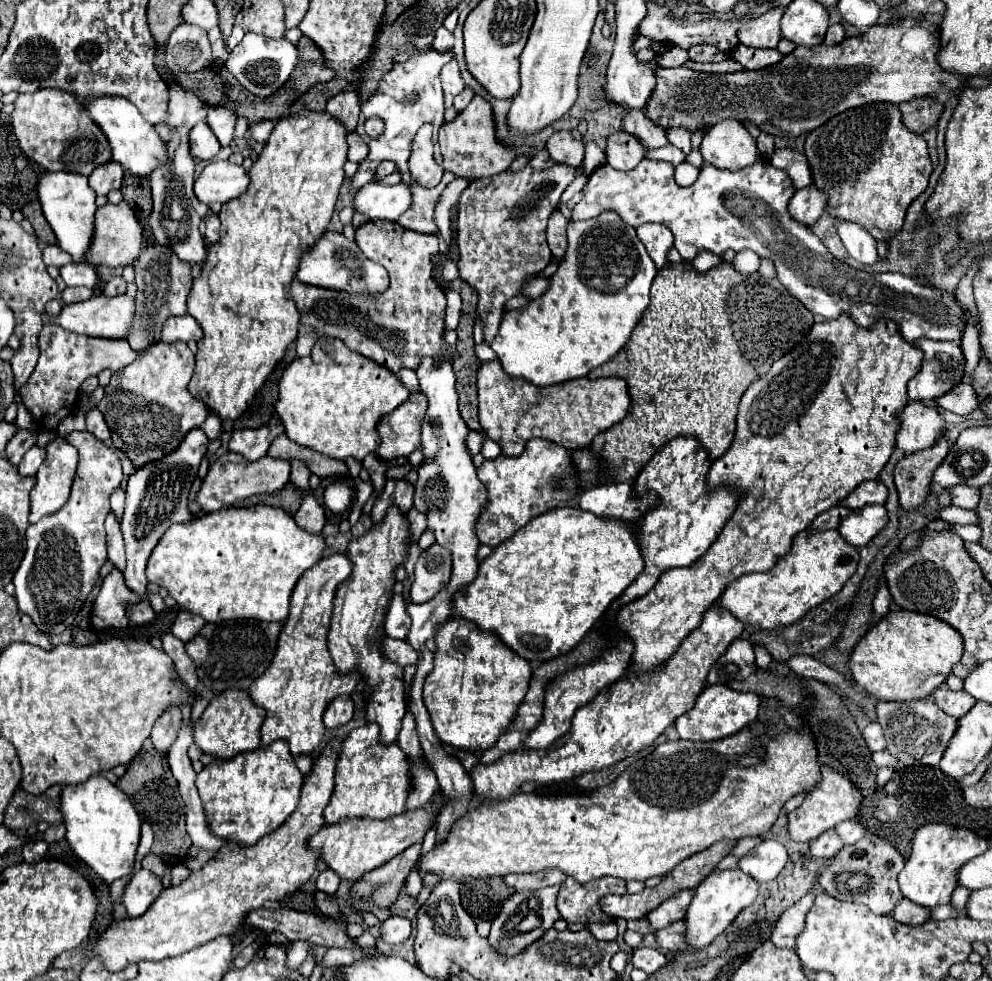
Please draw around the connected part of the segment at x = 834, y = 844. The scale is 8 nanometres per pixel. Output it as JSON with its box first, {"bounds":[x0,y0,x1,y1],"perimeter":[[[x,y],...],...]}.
{"bounds":[810,829,842,859],"perimeter":[[[828,829],[826,833],[822,833],[818,839],[810,841],[810,851],[814,857],[822,857],[822,859],[828,859],[832,857],[834,853],[838,853],[842,849],[842,839],[838,837],[838,833],[834,829]]]}

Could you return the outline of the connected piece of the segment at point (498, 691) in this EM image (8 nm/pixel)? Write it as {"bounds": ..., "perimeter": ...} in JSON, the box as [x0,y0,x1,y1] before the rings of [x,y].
{"bounds":[424,619,518,753],"perimeter":[[[448,619],[444,625],[438,625],[436,645],[434,669],[424,683],[424,705],[430,713],[434,733],[452,749],[482,753],[496,745],[498,737],[506,733],[506,725],[514,721],[514,713],[518,711],[518,655],[502,645],[494,633],[480,631],[472,621],[464,619]]]}

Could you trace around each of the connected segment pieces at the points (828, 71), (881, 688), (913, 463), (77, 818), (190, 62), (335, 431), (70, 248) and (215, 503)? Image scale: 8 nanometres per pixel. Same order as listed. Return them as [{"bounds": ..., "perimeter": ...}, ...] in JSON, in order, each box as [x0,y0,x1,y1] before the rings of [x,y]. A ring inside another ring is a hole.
[{"bounds":[646,19,966,139],"perimeter":[[[916,19],[912,25],[874,25],[864,35],[848,37],[838,45],[818,45],[818,47],[796,47],[790,55],[786,55],[778,65],[770,65],[766,69],[754,71],[736,71],[736,73],[704,73],[688,67],[656,67],[656,87],[646,103],[646,117],[662,129],[682,127],[690,133],[706,131],[712,125],[734,119],[734,121],[754,121],[760,131],[772,137],[796,139],[802,133],[810,133],[816,127],[824,125],[834,115],[854,109],[866,103],[902,103],[912,97],[926,97],[944,89],[964,89],[966,79],[944,71],[936,61],[936,47],[924,49],[924,19]]]},{"bounds":[848,611,962,701],"perimeter":[[[894,611],[858,641],[848,665],[856,685],[878,701],[916,701],[932,695],[946,681],[952,665],[962,657],[962,647],[960,633],[944,621],[932,615]]]},{"bounds":[894,435,948,509],"perimeter":[[[942,435],[938,445],[932,445],[930,449],[922,449],[922,453],[910,453],[904,455],[896,467],[894,467],[894,483],[898,487],[900,495],[900,505],[902,509],[910,507],[920,507],[924,505],[930,485],[932,485],[932,475],[938,469],[938,465],[944,461],[948,455],[948,437]]]},{"bounds":[60,775,140,883],"perimeter":[[[94,775],[80,785],[66,785],[60,793],[60,811],[66,827],[66,841],[98,877],[112,883],[134,869],[134,855],[140,841],[140,817],[130,799],[104,775]]]},{"bounds":[166,23,212,73],"perimeter":[[[182,23],[166,43],[166,65],[172,73],[194,73],[212,63],[212,51],[206,37],[196,25]]]},{"bounds":[276,339,410,461],"perimeter":[[[318,339],[308,357],[296,357],[280,379],[280,397],[276,401],[276,413],[286,427],[288,439],[302,447],[310,447],[332,459],[354,457],[362,461],[378,447],[378,421],[402,405],[410,397],[410,391],[390,373],[386,367],[350,351],[340,339]]]},{"bounds":[38,173,96,263],"perimeter":[[[46,173],[38,185],[38,197],[44,209],[44,215],[58,239],[58,247],[72,255],[76,263],[88,263],[86,253],[94,237],[94,213],[96,213],[96,193],[88,185],[88,177],[80,173]]]},{"bounds":[196,451,290,513],"perimeter":[[[228,451],[210,465],[210,469],[202,481],[202,487],[196,495],[196,501],[200,503],[202,511],[210,513],[210,511],[218,511],[222,507],[230,507],[236,501],[242,501],[250,495],[274,493],[274,491],[282,489],[288,483],[288,479],[290,479],[290,463],[286,459],[264,455],[258,461],[250,463],[242,455]]]}]

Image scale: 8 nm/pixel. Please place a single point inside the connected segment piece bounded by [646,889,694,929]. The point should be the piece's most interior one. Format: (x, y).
(673, 909)

